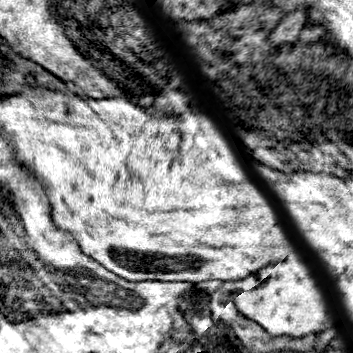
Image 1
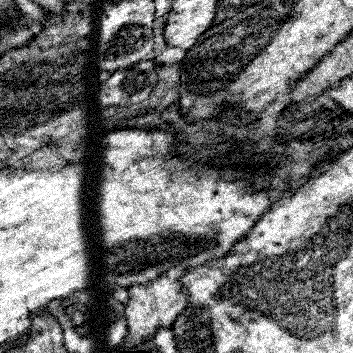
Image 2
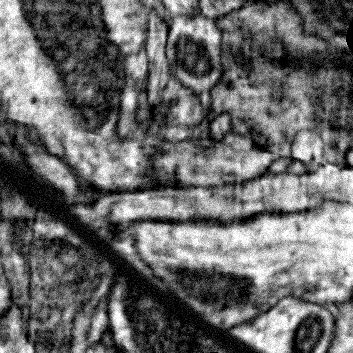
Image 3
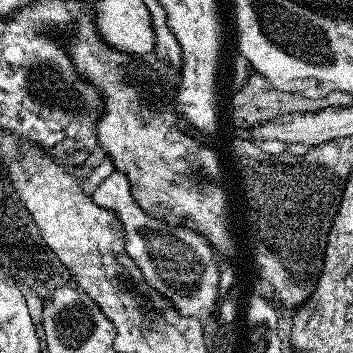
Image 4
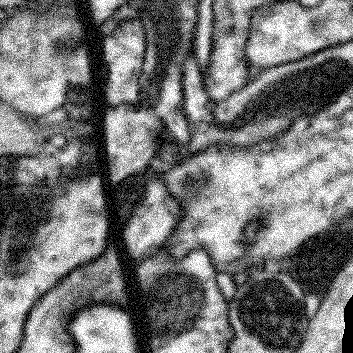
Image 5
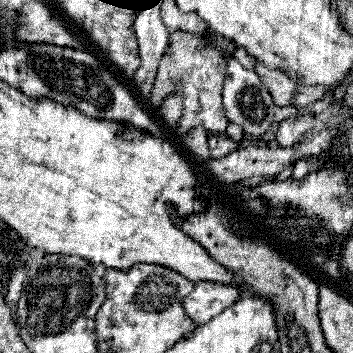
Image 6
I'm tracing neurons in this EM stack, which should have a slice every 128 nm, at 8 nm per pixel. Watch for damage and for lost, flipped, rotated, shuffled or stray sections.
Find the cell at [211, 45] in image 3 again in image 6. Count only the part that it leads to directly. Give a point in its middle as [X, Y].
[245, 99]

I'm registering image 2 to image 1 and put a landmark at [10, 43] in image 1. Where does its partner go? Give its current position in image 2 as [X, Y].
[322, 45]

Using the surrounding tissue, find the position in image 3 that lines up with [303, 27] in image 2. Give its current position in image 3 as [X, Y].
[14, 33]

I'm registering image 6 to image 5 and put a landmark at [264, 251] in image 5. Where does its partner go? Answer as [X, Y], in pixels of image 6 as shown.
[63, 231]

